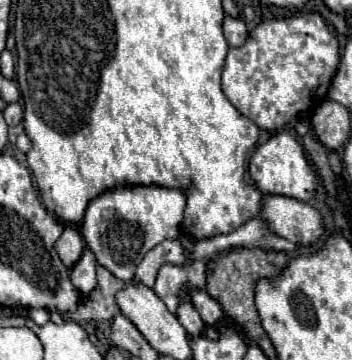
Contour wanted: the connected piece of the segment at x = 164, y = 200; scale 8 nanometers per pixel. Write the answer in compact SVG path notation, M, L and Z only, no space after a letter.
M118 185L118 187L112 187L88 203L80 233L82 233L88 249L96 255L96 261L100 265L104 265L118 279L130 283L134 279L134 271L136 271L138 263L144 259L144 255L150 249L154 249L158 243L162 243L166 239L180 237L180 227L182 227L184 209L186 209L186 195L188 195L188 191L182 187L178 187L178 189L162 187L162 185Z

